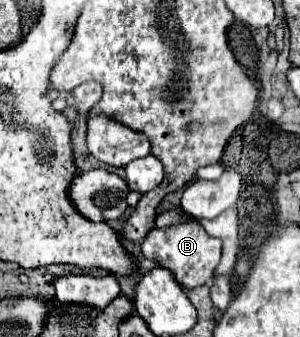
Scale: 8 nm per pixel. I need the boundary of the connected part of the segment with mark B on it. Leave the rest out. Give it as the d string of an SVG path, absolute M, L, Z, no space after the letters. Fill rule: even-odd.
M190 217L188 221L184 221L180 225L170 225L170 227L162 227L162 229L154 227L142 241L144 257L154 259L160 267L168 269L180 285L190 287L190 289L200 287L212 279L212 275L220 263L220 251L222 251L220 239L206 235L204 227L200 227L200 223L194 221L194 217Z

